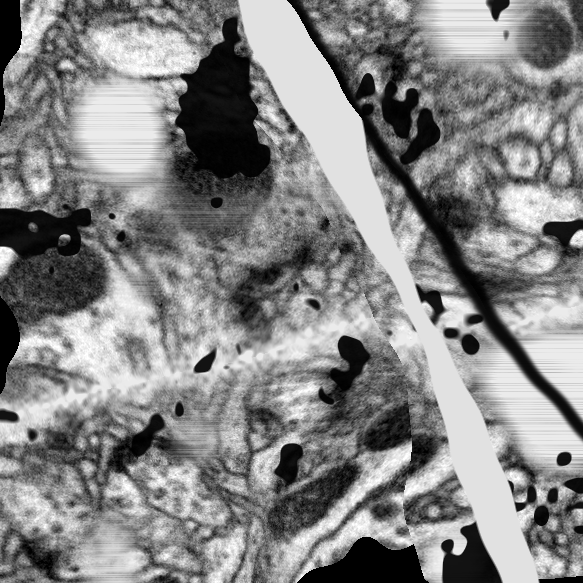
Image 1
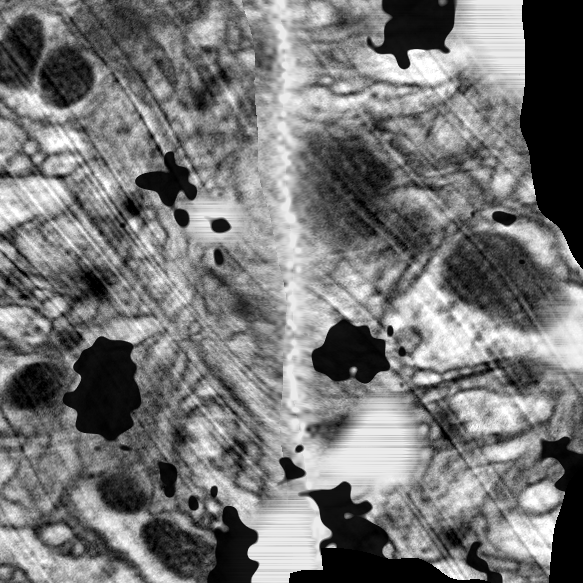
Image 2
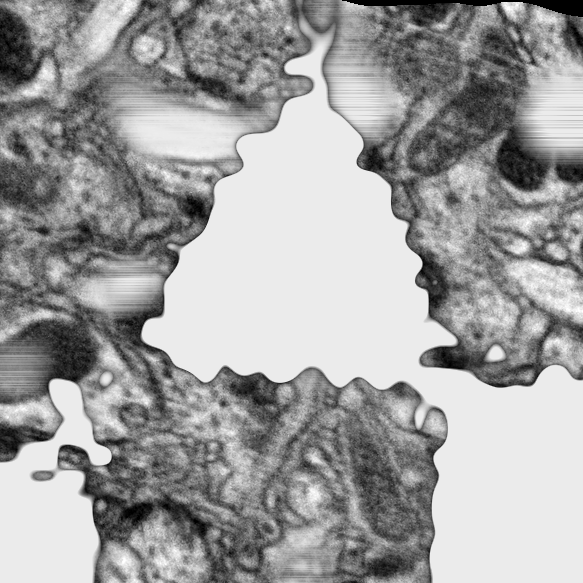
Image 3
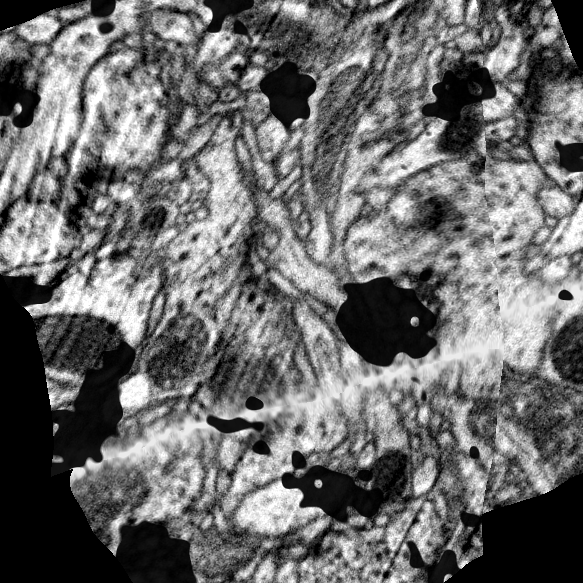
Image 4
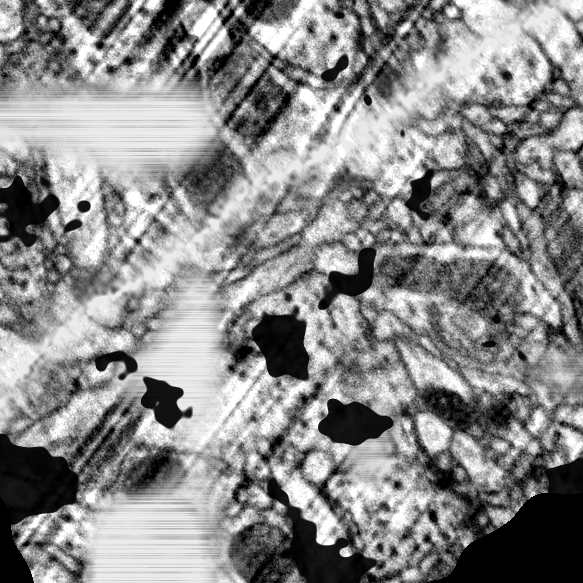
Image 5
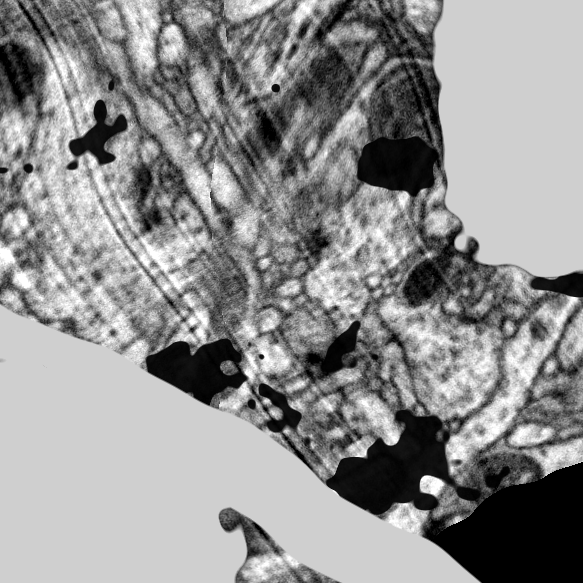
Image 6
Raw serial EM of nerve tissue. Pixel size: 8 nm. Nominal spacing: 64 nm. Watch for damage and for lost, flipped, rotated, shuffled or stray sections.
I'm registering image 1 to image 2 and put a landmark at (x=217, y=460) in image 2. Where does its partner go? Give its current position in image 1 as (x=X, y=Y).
(x=287, y=423)

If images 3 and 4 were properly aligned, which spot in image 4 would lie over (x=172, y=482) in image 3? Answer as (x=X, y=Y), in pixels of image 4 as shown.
(x=153, y=195)

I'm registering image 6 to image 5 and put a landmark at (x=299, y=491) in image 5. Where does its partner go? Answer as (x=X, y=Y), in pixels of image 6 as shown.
(x=0, y=266)

